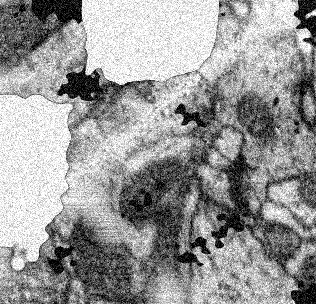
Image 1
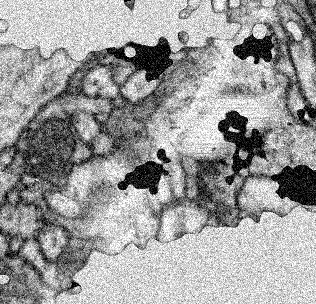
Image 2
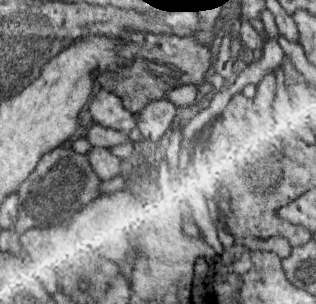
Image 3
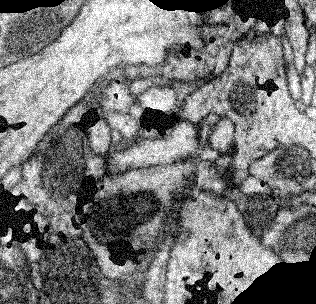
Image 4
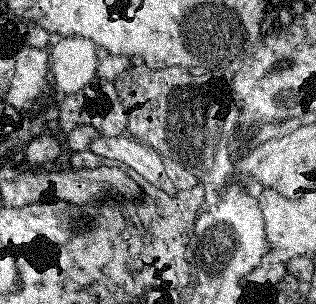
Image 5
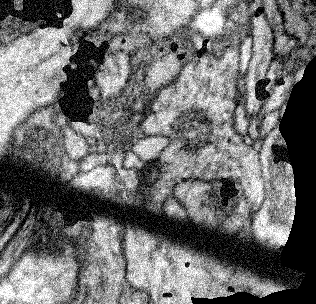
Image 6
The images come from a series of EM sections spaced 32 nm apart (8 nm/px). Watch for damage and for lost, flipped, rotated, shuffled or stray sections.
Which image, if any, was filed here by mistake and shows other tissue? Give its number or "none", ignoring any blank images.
5

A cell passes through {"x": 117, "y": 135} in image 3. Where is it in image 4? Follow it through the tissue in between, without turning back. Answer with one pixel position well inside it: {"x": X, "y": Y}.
{"x": 128, "y": 126}

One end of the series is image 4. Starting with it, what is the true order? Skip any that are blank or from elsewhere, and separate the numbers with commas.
4, 1, 6, 2, 3

